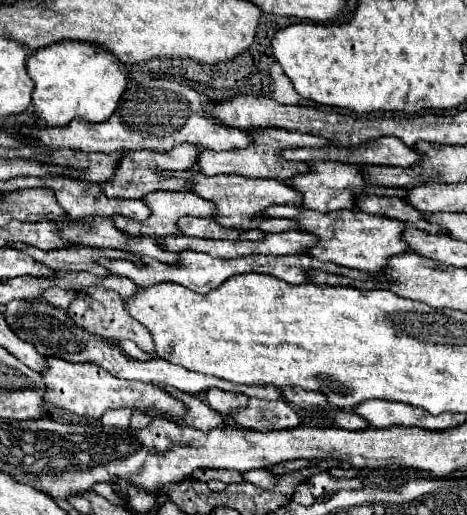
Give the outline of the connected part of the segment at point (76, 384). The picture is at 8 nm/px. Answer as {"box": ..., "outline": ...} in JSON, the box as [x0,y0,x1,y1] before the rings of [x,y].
{"box":[41,358,185,420],"outline":[[[47,358],[47,370],[41,376],[45,382],[43,402],[65,408],[77,416],[99,420],[109,408],[137,408],[137,410],[155,408],[169,414],[171,418],[181,418],[185,412],[179,400],[159,390],[157,386],[145,384],[145,382],[119,380],[95,364],[71,364],[71,362],[65,362],[63,358]]]}

